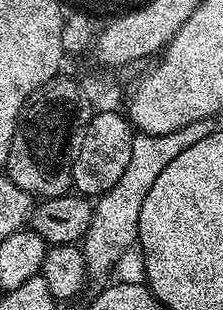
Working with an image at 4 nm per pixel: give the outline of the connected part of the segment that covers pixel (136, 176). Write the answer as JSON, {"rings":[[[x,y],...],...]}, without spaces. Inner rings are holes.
{"rings":[[[187,127],[177,129],[175,133],[168,135],[160,135],[153,137],[147,133],[138,133],[132,143],[132,159],[128,159],[128,171],[124,171],[124,175],[120,175],[120,183],[116,183],[116,187],[112,187],[101,197],[97,198],[96,204],[93,206],[94,215],[90,220],[90,226],[85,237],[80,242],[80,248],[84,255],[86,263],[86,274],[91,282],[94,281],[98,287],[105,286],[111,280],[110,272],[118,265],[118,260],[129,251],[135,248],[138,239],[138,224],[140,223],[140,211],[144,207],[144,199],[148,195],[148,191],[152,187],[152,183],[156,183],[156,178],[160,176],[160,171],[164,171],[164,167],[168,167],[168,163],[172,163],[172,159],[176,159],[176,155],[188,151],[188,147],[192,147],[192,143],[196,143],[199,134],[193,128]]]}

